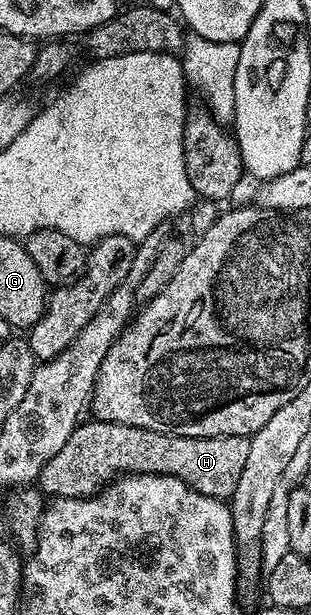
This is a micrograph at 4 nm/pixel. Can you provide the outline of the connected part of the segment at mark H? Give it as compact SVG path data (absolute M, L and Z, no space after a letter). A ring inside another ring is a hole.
M85 420L73 429L67 444L63 444L47 464L43 464L39 489L42 494L53 498L91 498L118 476L170 474L200 494L228 500L232 498L235 484L239 484L239 476L247 465L248 447L249 438L243 436L192 438L118 422Z

